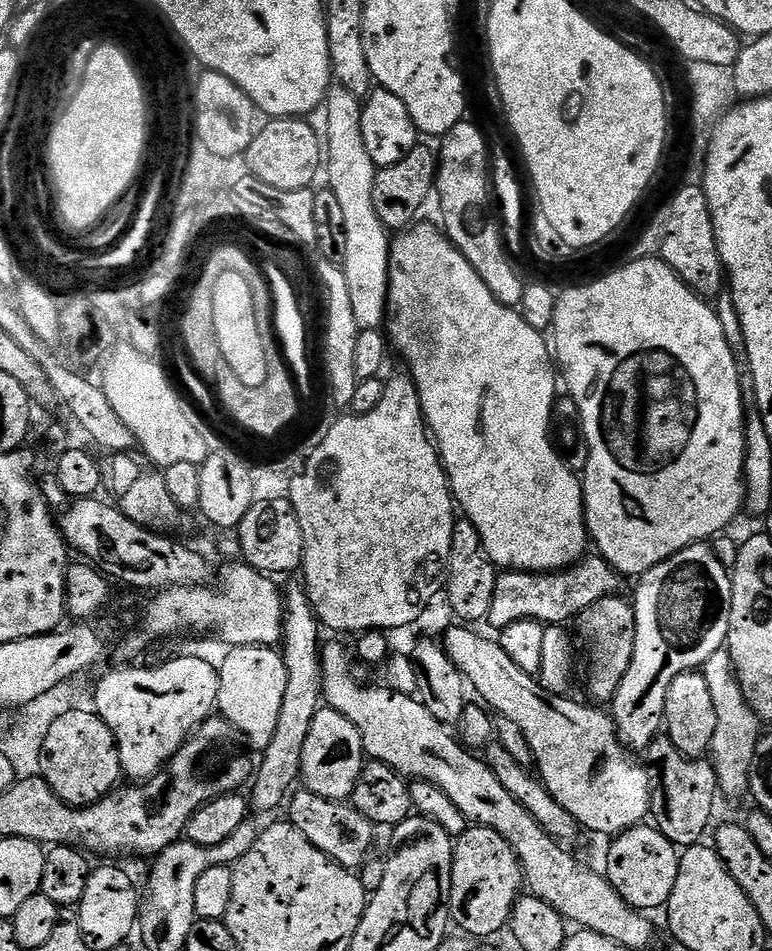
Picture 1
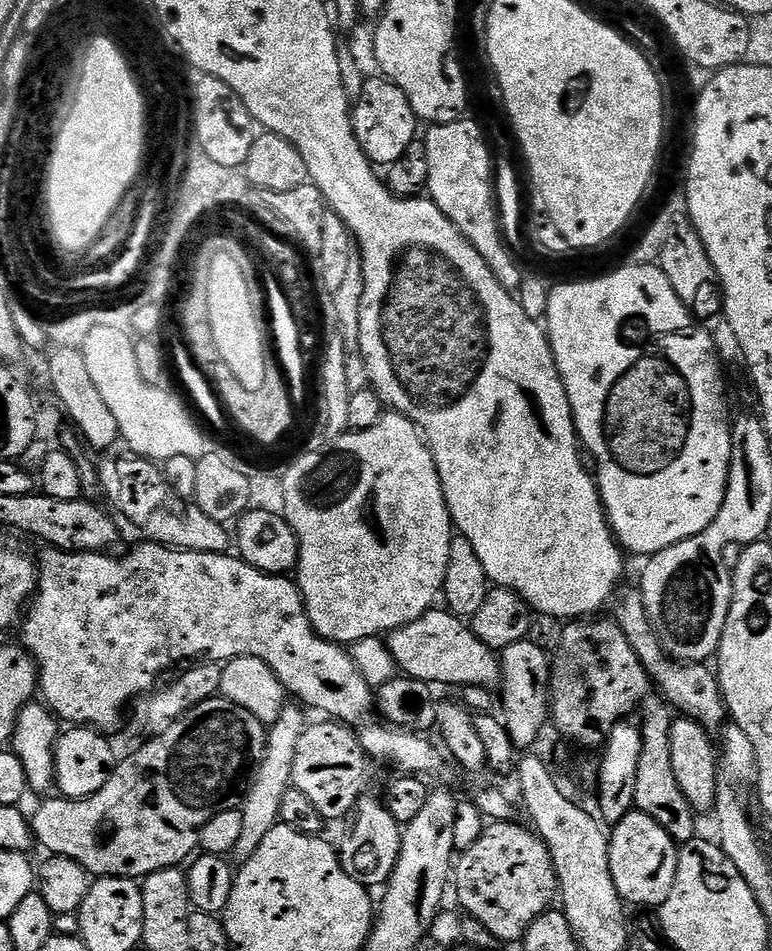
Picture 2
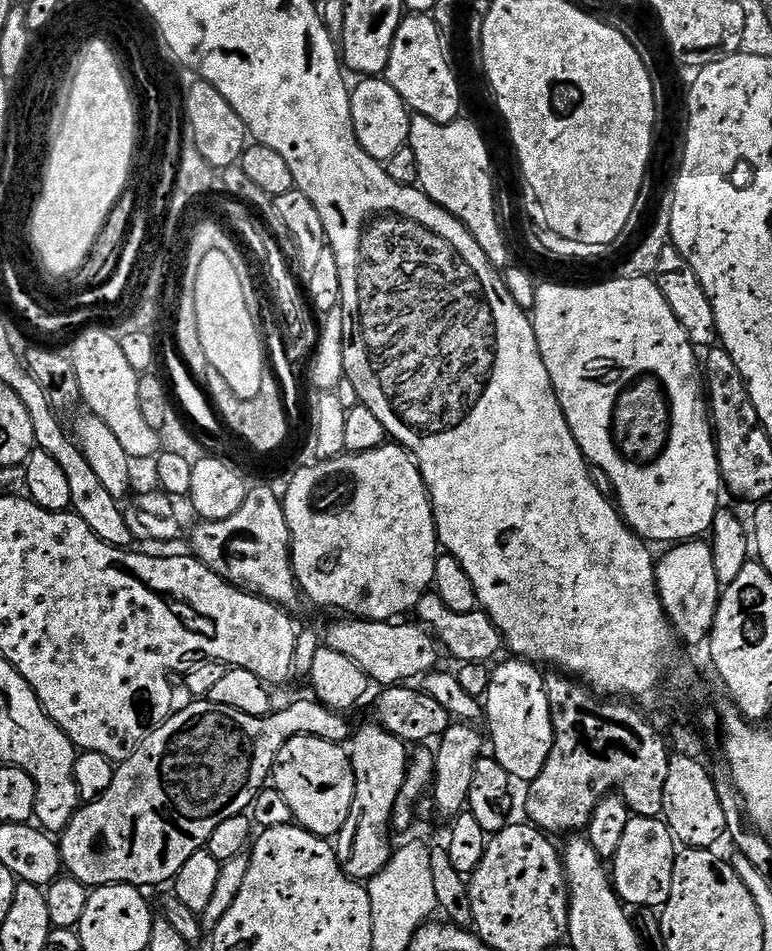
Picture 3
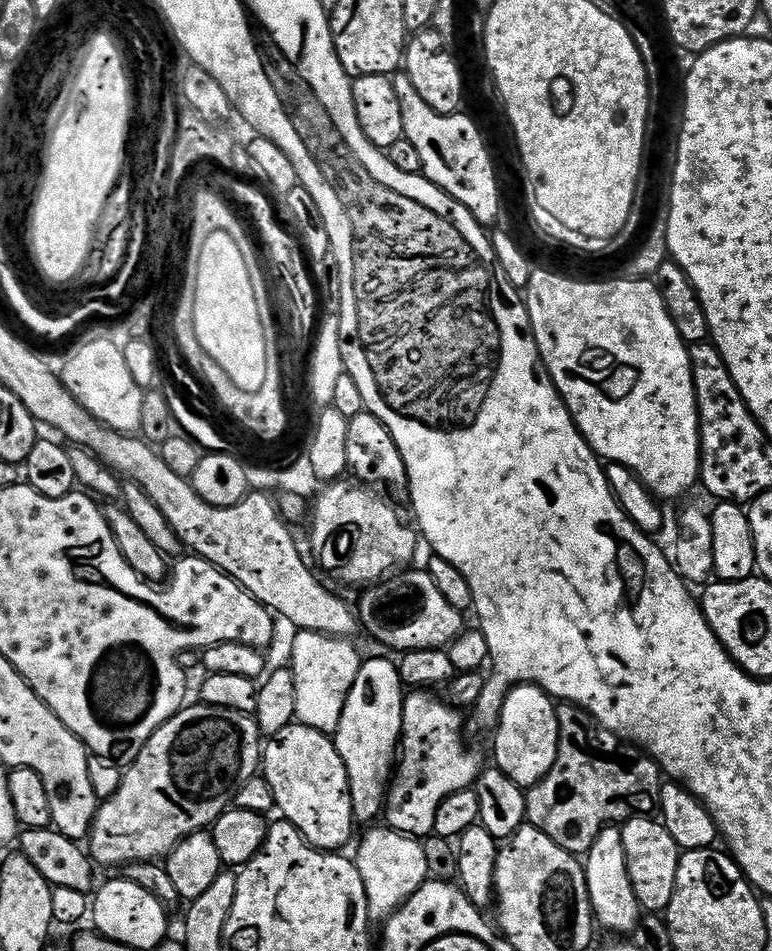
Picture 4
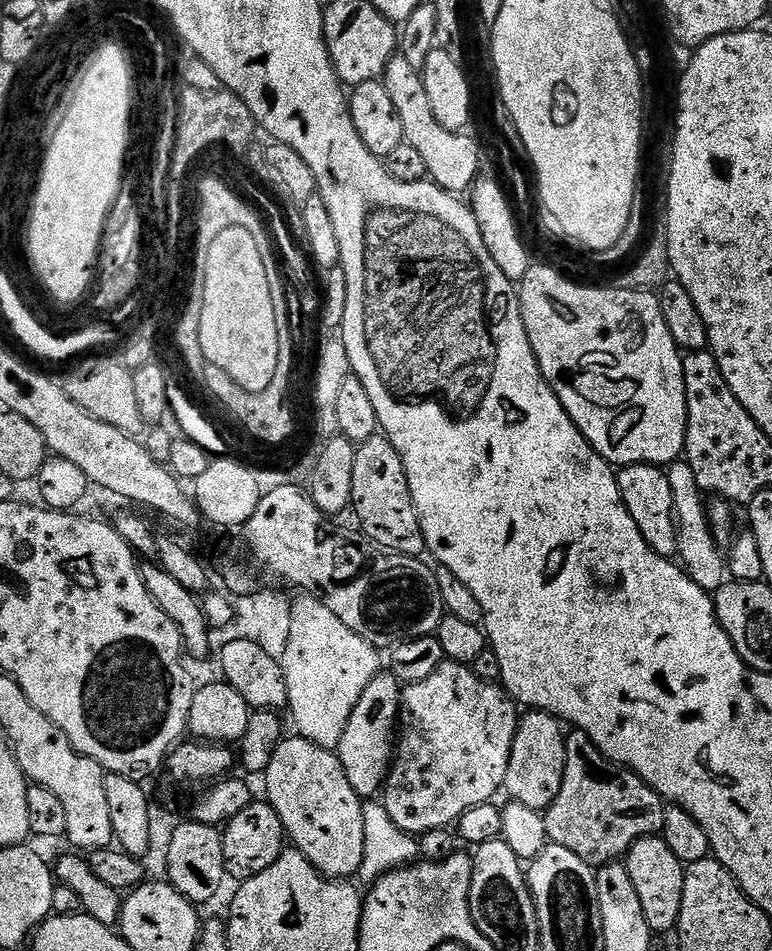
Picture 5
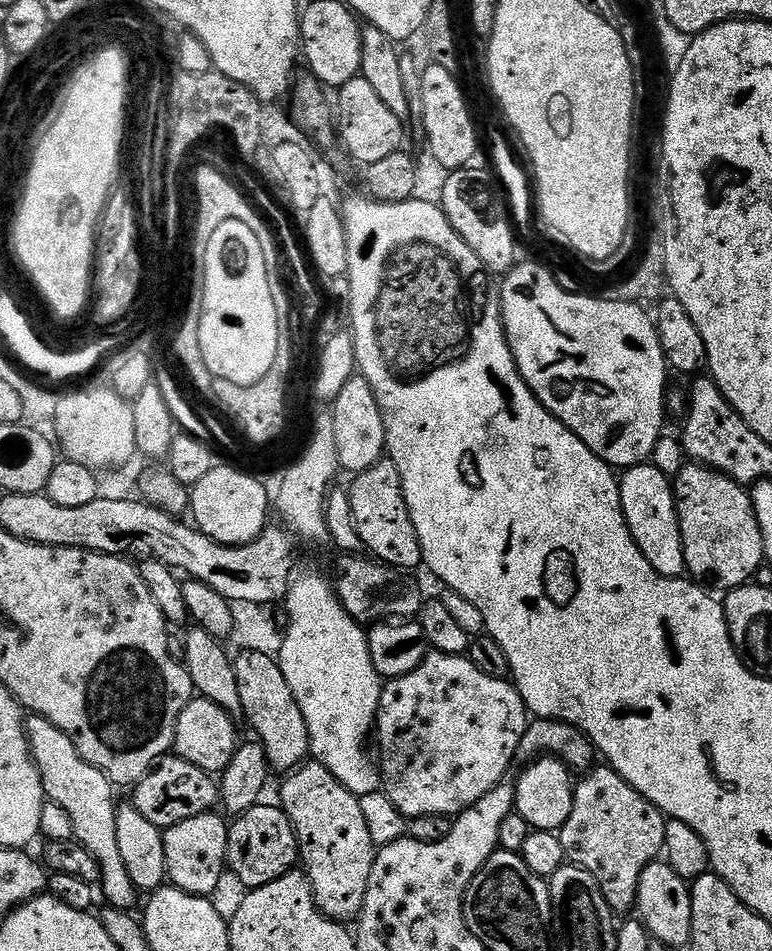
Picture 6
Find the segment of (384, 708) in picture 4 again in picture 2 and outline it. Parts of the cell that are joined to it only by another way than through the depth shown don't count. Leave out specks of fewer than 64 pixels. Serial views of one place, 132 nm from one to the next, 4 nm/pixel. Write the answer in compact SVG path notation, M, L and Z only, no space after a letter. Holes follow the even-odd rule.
M365 794L345 817L344 826L344 840L338 844L338 855L346 874L369 890L374 890L376 886L383 887L392 876L401 852L401 825L392 818L379 797Z

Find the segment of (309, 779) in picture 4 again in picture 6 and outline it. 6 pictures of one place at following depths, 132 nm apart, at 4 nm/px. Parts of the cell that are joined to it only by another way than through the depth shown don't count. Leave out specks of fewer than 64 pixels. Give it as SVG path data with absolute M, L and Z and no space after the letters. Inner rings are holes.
M315 762L301 764L283 780L278 804L296 831L302 868L321 914L341 922L355 921L362 910L366 886L370 886L370 870L374 870L378 851L362 814L360 797L350 794L326 766Z

